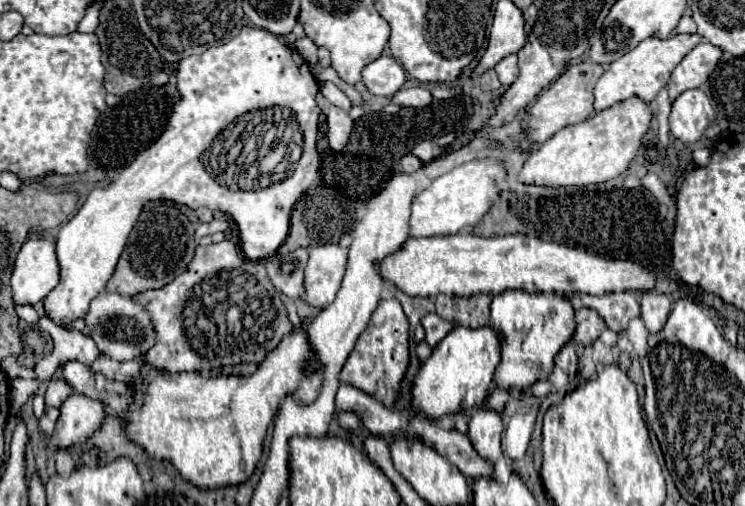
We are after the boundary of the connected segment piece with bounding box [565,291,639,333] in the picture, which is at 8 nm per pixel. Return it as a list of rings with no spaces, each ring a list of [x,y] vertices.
[[[631,291],[623,293],[607,293],[603,297],[583,295],[583,293],[569,293],[565,295],[573,309],[593,309],[599,313],[599,317],[605,321],[605,325],[617,333],[627,329],[627,323],[635,317],[639,317],[639,299]]]

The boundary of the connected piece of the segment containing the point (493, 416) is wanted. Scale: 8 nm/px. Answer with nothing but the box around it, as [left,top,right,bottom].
[469,407,503,463]

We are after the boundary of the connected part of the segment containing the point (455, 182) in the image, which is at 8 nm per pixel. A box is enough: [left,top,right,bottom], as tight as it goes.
[409,159,505,237]

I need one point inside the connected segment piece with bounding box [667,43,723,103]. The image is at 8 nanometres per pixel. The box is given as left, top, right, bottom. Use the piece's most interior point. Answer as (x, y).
(699, 63)

